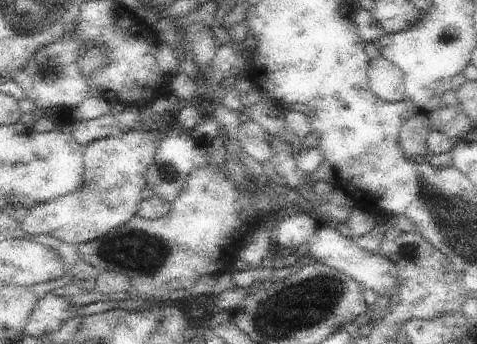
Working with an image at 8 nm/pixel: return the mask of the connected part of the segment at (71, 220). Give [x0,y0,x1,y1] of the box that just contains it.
[20,128,163,245]

